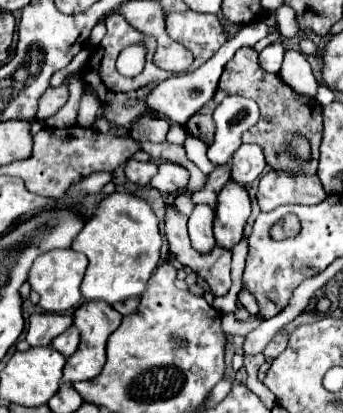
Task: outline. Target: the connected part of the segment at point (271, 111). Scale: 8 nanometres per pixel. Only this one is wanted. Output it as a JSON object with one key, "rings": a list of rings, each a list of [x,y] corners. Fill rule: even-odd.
{"rings":[[[241,47],[233,59],[225,65],[223,75],[219,79],[217,85],[217,93],[215,97],[203,105],[187,123],[187,133],[201,139],[205,145],[209,145],[213,141],[213,109],[215,105],[219,105],[227,95],[243,95],[249,99],[255,99],[255,103],[261,109],[261,119],[259,123],[249,129],[247,133],[243,133],[243,143],[255,143],[263,149],[265,161],[271,169],[283,169],[283,171],[303,171],[307,175],[317,173],[317,161],[319,161],[319,145],[321,145],[321,105],[317,99],[309,99],[303,97],[299,93],[295,93],[289,85],[283,83],[283,79],[279,75],[275,77],[267,77],[267,73],[259,67],[257,61],[257,51],[253,47]],[[295,133],[301,133],[303,137],[311,139],[311,155],[307,161],[301,161],[297,157],[293,157],[287,149],[287,143],[293,139]]]}

